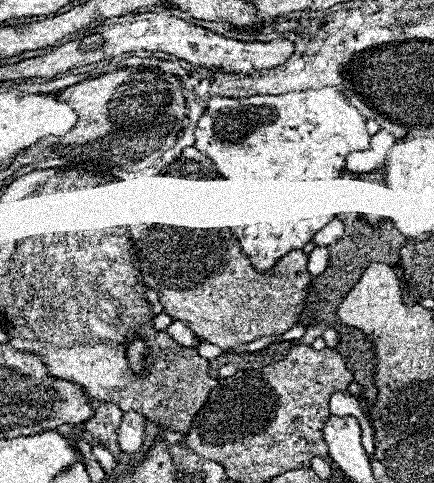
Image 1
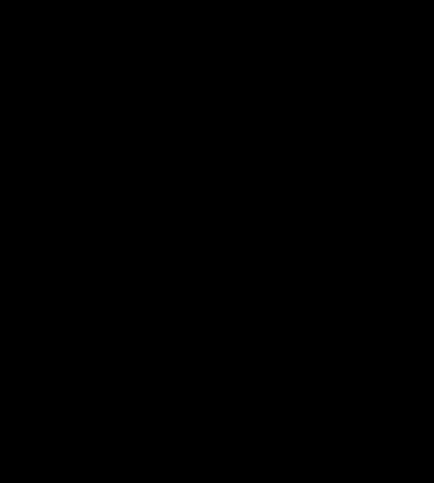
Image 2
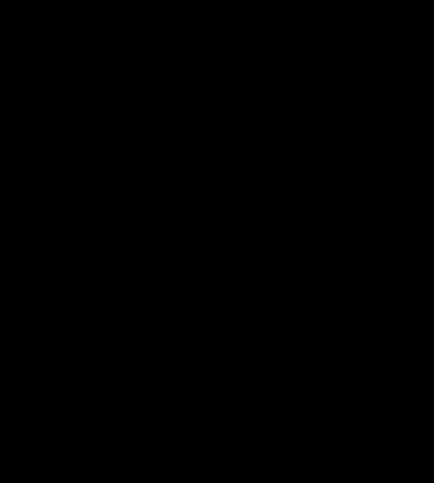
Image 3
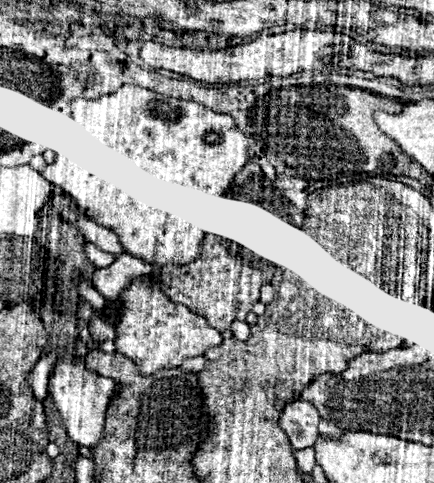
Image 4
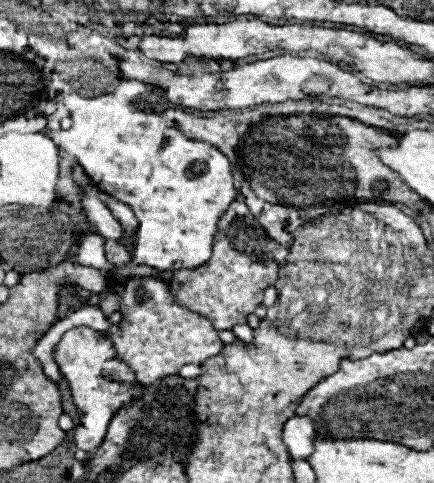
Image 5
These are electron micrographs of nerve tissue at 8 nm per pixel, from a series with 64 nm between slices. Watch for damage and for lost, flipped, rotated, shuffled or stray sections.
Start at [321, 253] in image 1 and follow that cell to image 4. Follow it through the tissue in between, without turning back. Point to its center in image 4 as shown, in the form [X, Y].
[101, 260]

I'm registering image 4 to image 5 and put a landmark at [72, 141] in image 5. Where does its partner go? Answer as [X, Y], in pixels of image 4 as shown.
[59, 173]

